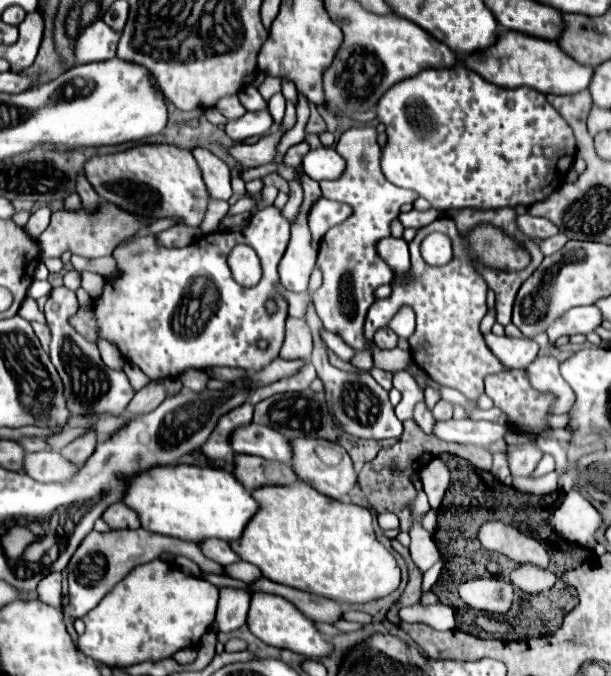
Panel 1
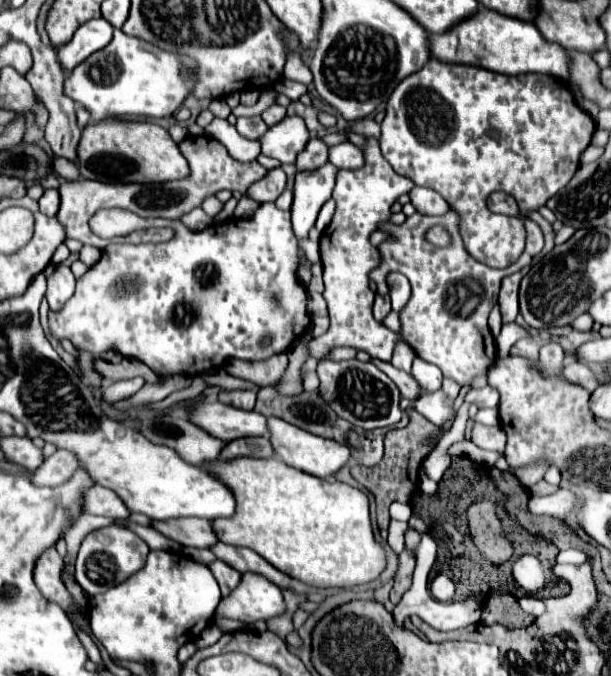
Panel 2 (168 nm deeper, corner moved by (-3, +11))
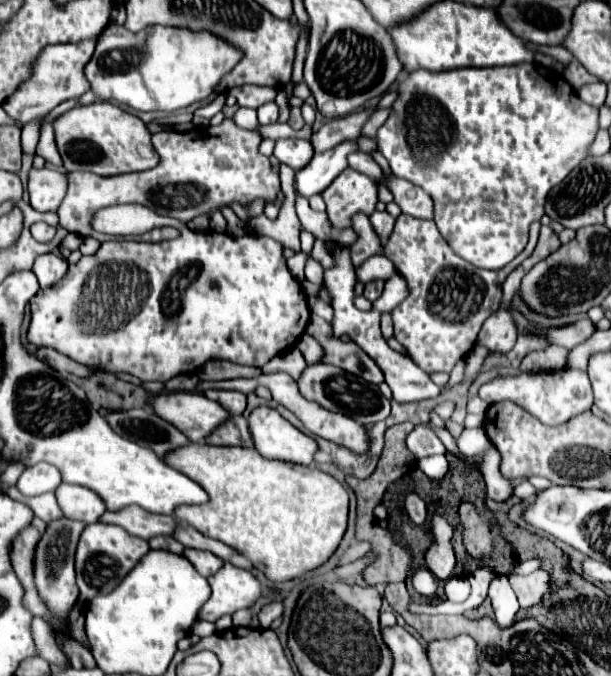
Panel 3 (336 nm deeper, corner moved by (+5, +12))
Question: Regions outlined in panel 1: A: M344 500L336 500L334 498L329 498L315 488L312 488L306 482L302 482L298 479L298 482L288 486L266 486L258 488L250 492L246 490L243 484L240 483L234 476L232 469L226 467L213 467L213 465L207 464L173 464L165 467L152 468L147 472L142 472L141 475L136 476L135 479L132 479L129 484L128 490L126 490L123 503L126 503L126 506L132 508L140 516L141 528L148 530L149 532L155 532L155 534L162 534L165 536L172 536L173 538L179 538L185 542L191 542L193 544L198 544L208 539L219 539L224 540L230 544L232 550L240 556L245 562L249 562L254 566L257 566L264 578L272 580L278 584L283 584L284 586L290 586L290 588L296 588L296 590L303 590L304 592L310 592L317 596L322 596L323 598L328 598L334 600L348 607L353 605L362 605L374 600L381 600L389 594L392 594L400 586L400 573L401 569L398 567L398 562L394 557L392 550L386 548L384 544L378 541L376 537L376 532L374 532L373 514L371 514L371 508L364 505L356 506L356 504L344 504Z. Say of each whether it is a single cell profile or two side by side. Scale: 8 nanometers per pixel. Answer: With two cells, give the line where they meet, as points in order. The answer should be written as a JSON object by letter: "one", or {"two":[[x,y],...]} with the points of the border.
{"A":{"two":[[252,492],[251,495],[256,500],[259,508],[241,535],[236,540],[228,542]]}}

